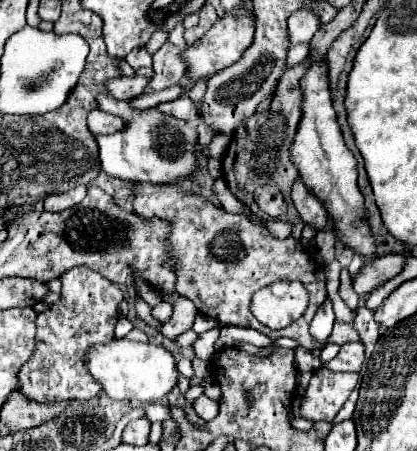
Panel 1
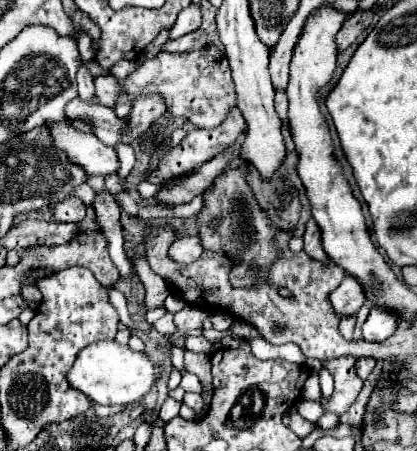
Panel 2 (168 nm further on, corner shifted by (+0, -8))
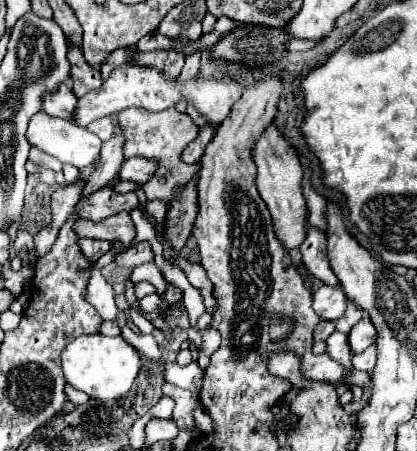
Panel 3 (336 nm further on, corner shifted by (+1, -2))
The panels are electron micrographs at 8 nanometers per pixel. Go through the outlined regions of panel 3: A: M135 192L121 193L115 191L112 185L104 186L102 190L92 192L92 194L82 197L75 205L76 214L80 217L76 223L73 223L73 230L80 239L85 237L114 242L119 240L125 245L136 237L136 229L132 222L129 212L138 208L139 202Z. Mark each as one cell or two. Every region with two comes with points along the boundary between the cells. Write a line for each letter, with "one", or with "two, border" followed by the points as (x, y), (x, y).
A: two, border (128, 212), (125, 210), (118, 211), (99, 221), (80, 219)

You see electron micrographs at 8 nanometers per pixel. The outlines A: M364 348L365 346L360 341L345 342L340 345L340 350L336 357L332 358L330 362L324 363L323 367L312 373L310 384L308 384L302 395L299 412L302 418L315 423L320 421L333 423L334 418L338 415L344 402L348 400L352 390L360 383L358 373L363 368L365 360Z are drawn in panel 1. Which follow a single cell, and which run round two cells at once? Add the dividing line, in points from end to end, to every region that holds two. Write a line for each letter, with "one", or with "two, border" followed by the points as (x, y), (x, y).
A: two, border (322, 367), (332, 371), (357, 373)

